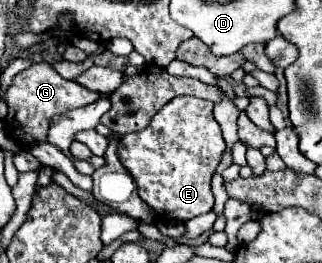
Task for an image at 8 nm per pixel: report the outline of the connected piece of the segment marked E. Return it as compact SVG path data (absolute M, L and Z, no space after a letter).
M174 97L142 131L124 135L118 159L138 185L138 195L162 219L188 221L208 213L214 205L210 189L212 175L226 149L220 125L212 115L212 101L198 97Z

